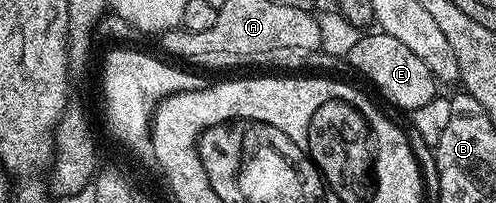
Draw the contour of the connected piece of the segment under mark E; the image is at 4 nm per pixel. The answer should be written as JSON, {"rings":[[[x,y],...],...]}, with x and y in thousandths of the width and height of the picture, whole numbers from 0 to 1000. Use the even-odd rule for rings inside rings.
{"rings":[[[770,158],[734,163],[696,281],[696,305],[724,365],[734,365],[784,498],[806,522],[815,552],[827,552],[865,512],[881,478],[881,409],[873,355],[857,335],[851,296],[817,217],[806,217],[794,177]]]}

